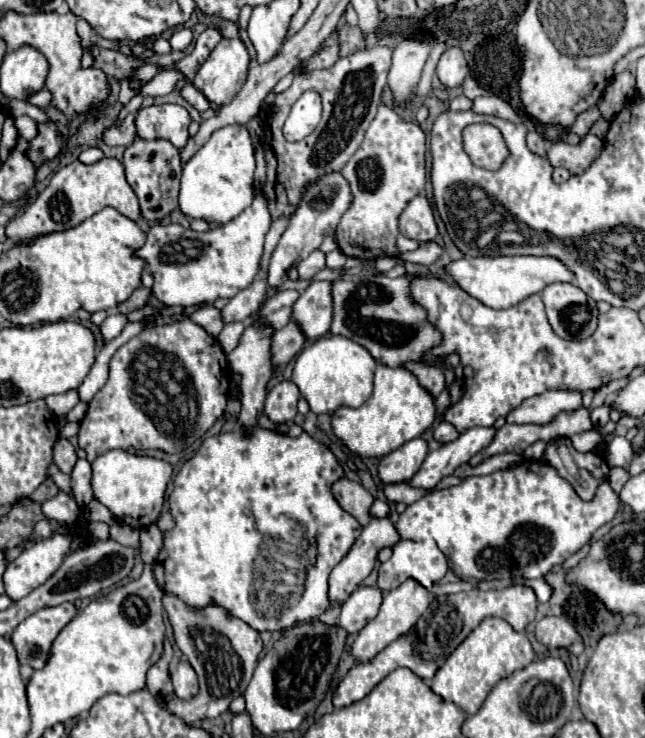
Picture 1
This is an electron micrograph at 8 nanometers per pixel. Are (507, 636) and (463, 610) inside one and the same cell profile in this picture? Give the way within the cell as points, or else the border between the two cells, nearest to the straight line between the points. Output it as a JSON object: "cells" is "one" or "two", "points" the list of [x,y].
{"cells":"two","points":[[428,682],[432,681],[432,678],[444,665],[448,656],[485,619],[491,617],[502,618],[516,632],[526,633]]}

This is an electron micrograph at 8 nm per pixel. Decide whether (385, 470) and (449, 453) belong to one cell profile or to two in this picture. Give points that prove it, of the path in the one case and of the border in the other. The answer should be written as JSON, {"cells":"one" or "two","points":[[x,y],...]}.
{"cells":"two","points":[[408,483],[408,480],[410,480],[410,478],[412,478],[412,476],[414,476],[414,474],[420,469],[422,462],[424,462],[429,452]]}

